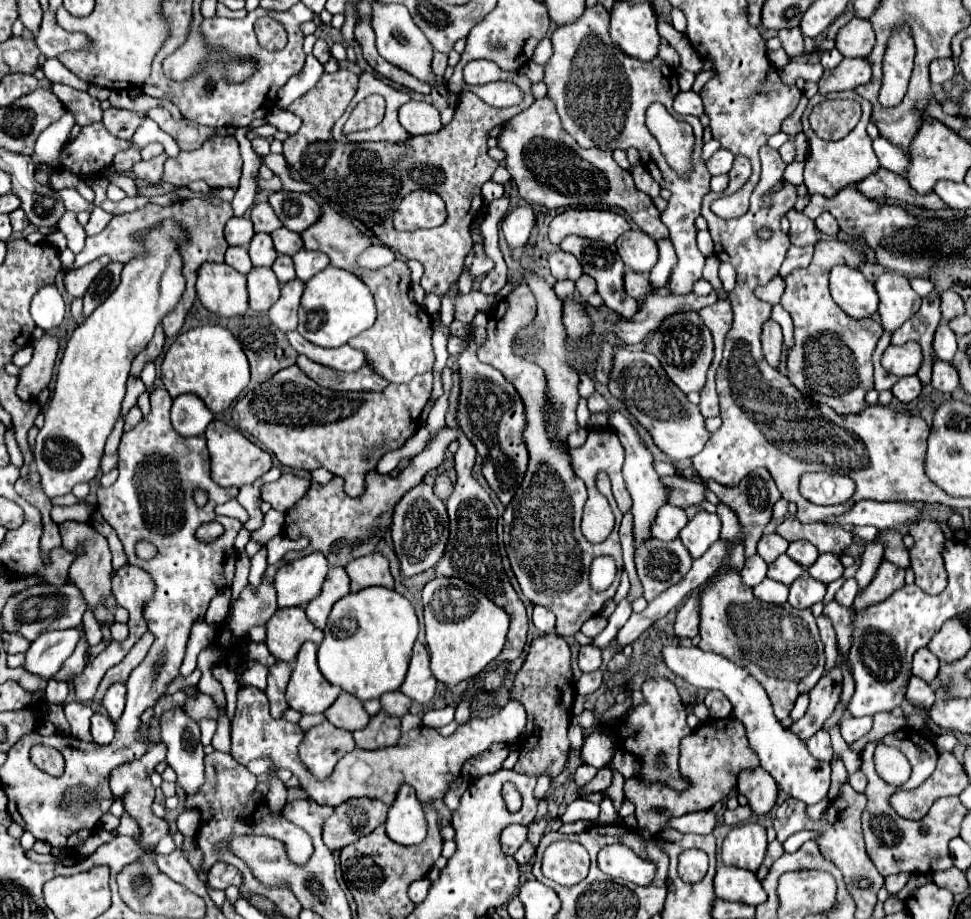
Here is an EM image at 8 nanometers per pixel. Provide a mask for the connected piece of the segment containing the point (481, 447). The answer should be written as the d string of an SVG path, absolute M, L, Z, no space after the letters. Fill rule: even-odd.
M477 314L471 322L471 338L469 346L463 350L459 358L461 366L461 396L459 396L459 410L457 422L461 424L463 434L473 442L477 452L483 458L483 476L489 482L491 490L499 496L501 504L509 504L515 490L523 482L527 464L529 464L529 450L523 440L523 430L527 428L525 404L515 386L495 368L483 364L477 358L479 346L485 342L485 326L487 314Z

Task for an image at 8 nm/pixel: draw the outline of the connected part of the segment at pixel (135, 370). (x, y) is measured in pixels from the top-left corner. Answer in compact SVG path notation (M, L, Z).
M159 324L159 326L155 328L153 340L151 340L151 342L149 342L149 344L135 356L135 360L132 362L130 375L139 376L143 364L149 362L149 360L155 360L155 358L159 356L159 352L163 350L163 342L165 342L165 334L163 334L163 326Z

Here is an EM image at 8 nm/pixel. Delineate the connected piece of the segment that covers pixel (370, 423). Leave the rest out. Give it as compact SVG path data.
M299 366L279 370L273 378L237 400L233 422L255 436L289 468L327 468L345 480L345 492L359 496L363 476L389 450L401 448L419 428L419 416L431 396L433 374L415 376L409 384L389 384L383 392L337 392L315 384Z

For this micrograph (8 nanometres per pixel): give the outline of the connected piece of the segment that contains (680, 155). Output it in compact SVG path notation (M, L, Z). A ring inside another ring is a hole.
M651 104L647 108L647 128L661 146L663 156L679 174L689 170L689 154L693 152L693 128L673 118L663 104Z

